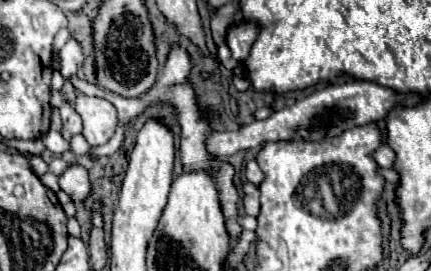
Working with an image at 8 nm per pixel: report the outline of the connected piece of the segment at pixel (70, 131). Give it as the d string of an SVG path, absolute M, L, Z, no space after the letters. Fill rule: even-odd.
M63 104L61 108L61 118L63 118L63 138L65 140L71 140L73 136L81 134L81 116L73 110L71 104Z

